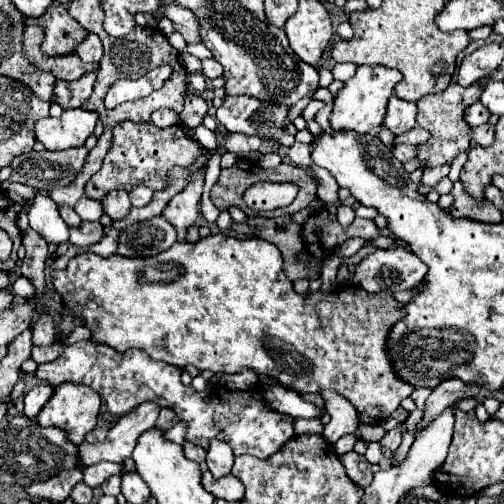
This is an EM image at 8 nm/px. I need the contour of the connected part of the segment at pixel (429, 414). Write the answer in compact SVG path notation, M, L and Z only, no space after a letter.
M457 377L449 379L449 381L441 381L441 385L437 385L433 389L433 393L427 397L427 407L423 409L423 421L417 429L417 433L421 431L421 427L425 427L429 421L433 421L433 417L437 417L445 407L453 405L457 399L461 397L469 397L469 393L477 393L477 389L467 389L465 383Z

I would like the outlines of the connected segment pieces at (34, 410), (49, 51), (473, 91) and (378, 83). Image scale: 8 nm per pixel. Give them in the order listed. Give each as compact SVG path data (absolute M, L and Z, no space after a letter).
M41 383L41 385L35 385L27 395L25 395L25 415L29 419L35 419L41 411L41 407L49 401L51 397L51 385L47 383Z
M51 3L41 17L25 17L25 25L39 25L45 33L41 43L41 53L47 57L69 55L85 41L87 31L67 13L61 3Z
M472 43L463 50L456 59L456 70L452 75L451 85L441 91L441 93L433 93L433 95L425 95L423 99L417 101L417 107L419 107L419 115L417 115L417 125L427 129L429 131L429 141L427 143L421 143L417 145L417 159L425 165L425 167L439 167L439 165L451 165L451 161L463 153L463 151L469 151L471 149L471 127L467 125L467 121L463 119L463 111L479 101L481 97L481 89L483 85L481 83L473 83L471 87L461 87L457 83L457 72L463 59L472 52Z
M361 65L357 69L357 73L345 83L345 87L335 95L333 117L329 119L331 127L335 131L353 129L359 133L369 133L369 131L381 127L381 121L385 119L385 111L387 111L387 101L395 93L395 85L401 79L403 79L403 75L397 69Z

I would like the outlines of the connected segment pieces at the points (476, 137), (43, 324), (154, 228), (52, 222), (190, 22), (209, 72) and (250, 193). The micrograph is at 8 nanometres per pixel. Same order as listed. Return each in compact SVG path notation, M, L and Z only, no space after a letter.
M485 123L485 125L479 125L477 129L473 129L473 141L477 145L483 145L483 147L491 145L495 141L495 129L493 129L493 125Z
M49 315L39 317L33 323L33 345L37 347L47 347L55 341L55 331L53 331L53 319Z
M163 215L153 217L139 227L131 225L121 231L119 255L123 257L151 257L167 251L173 243L177 243L177 235L173 225L165 221Z
M35 195L31 199L29 211L29 225L47 241L47 243L67 243L69 241L69 227L61 219L57 205L51 201L49 195Z
M169 3L165 7L165 17L169 17L175 23L175 29L183 35L183 39L187 41L187 45L191 43L201 43L201 35L199 35L199 21L197 17L193 17L193 13L177 3Z
M203 59L203 75L207 75L209 79L217 79L223 77L223 69L215 59Z
M259 181L245 191L243 201L253 211L269 211L275 207L289 205L297 195L295 183L273 183L273 181Z

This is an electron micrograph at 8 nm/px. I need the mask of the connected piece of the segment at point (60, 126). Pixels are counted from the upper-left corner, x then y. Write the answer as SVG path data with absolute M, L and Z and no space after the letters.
M67 109L63 111L61 117L45 117L41 121L37 121L35 125L35 137L37 141L41 141L45 145L45 149L49 151L61 151L61 149L71 149L71 147L83 147L85 139L93 133L95 125L99 121L99 115L95 111L87 111L87 109Z

